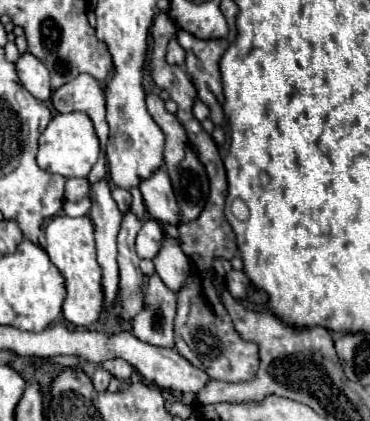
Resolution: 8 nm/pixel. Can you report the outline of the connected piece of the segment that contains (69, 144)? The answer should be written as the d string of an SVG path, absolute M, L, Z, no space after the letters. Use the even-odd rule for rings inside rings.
M74 111L74 113L66 113L66 115L58 113L52 117L48 127L40 135L36 159L38 159L39 167L42 167L44 171L58 173L68 179L68 177L88 177L90 169L98 161L98 155L100 155L98 137L94 133L90 117L86 117L86 113Z

